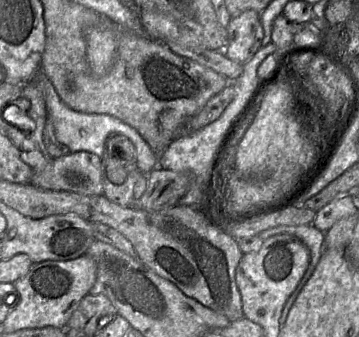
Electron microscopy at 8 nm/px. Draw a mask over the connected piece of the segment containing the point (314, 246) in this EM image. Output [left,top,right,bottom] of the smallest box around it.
[258,224,326,292]

